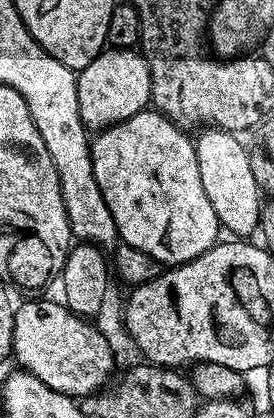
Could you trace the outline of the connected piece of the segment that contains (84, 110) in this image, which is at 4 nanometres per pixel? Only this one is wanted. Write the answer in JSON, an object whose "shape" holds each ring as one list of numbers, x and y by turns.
{"shape":[[131,48,102,50,91,63,77,72,79,114,86,129,100,130,123,122,150,107,151,70,144,55]]}

